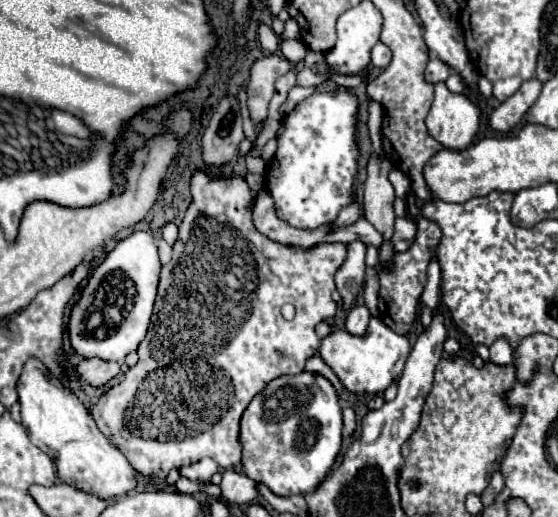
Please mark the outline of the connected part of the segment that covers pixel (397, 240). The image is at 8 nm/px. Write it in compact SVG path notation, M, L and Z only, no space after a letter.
M396 218L396 232L392 236L392 244L396 252L404 252L412 246L412 240L416 236L416 224L410 218Z

